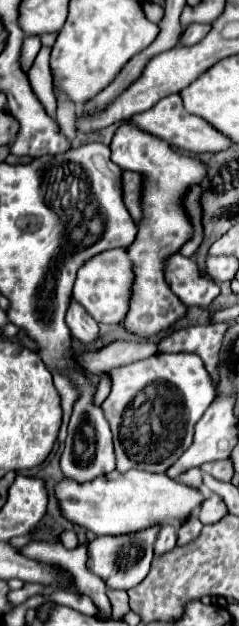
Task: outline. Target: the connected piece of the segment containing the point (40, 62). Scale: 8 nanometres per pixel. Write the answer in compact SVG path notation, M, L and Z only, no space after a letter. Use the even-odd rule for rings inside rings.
M43 46L41 52L37 54L37 58L35 58L31 70L29 70L27 74L29 74L31 88L33 88L33 92L37 94L37 98L41 100L43 108L47 110L47 114L49 114L51 118L55 118L57 100L55 100L55 94L53 94L53 88L51 88L49 58L51 58L51 48L49 48L49 46Z

